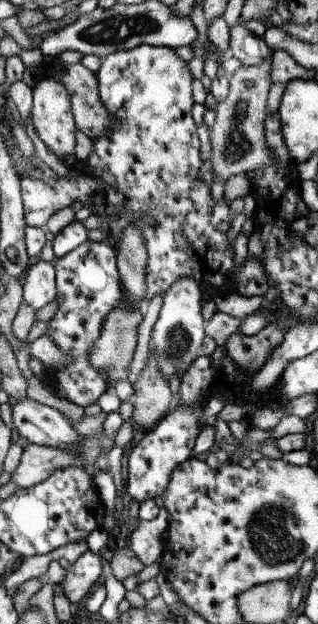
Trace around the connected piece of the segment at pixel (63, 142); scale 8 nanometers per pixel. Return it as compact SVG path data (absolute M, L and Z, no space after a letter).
M54 79L40 81L33 88L33 106L31 108L31 119L37 136L43 140L49 152L53 152L57 158L65 156L75 157L75 136L77 127L72 113L69 93Z

